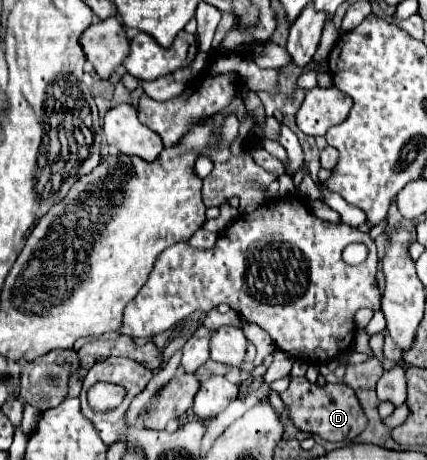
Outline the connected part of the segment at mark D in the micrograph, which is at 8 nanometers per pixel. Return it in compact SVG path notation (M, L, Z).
M305 377L301 379L291 379L287 391L279 393L283 403L287 405L289 419L293 425L311 435L319 435L325 441L345 441L357 437L365 427L367 427L367 417L353 393L347 385L331 385L327 383L325 387L317 387L315 383L309 383Z

